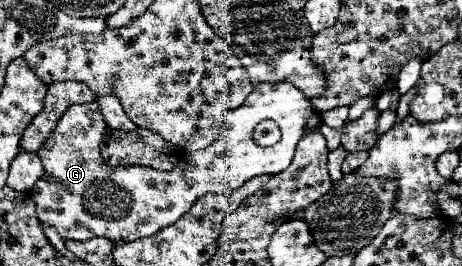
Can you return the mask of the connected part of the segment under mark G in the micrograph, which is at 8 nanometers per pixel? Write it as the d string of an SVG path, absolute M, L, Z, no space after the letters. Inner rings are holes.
M258 83L246 101L228 111L224 127L214 145L192 153L192 165L180 163L172 171L156 171L150 167L110 167L102 163L100 141L106 129L98 103L72 105L58 121L52 135L38 151L44 173L54 177L38 179L32 189L36 215L40 223L50 223L64 239L88 241L92 237L108 237L134 241L158 233L162 227L178 221L194 201L206 193L222 193L240 189L256 175L274 175L284 171L292 159L298 139L304 135L306 123L314 115L308 99L290 83ZM272 119L282 131L282 139L272 147L260 147L252 139L256 123Z

